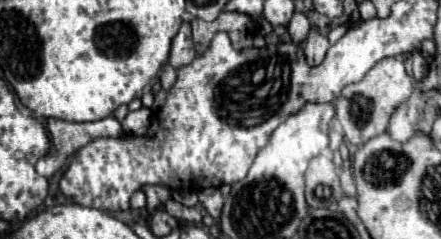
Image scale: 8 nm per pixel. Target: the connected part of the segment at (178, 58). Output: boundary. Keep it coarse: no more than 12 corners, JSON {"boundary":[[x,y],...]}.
{"boundary":[[190,23],[172,39],[168,63],[174,69],[196,57]]}

